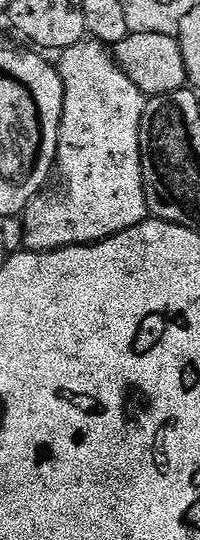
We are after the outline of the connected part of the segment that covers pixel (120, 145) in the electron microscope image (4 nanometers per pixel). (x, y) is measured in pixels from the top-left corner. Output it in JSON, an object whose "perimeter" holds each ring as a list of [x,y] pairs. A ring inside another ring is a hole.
{"perimeter":[[[80,42],[60,51],[59,58],[65,103],[55,174],[61,177],[65,202],[57,202],[53,210],[45,210],[41,200],[34,200],[26,208],[24,249],[37,254],[68,246],[91,246],[104,238],[114,238],[146,221],[149,214],[139,148],[146,95],[123,73],[114,55],[102,43]]]}

